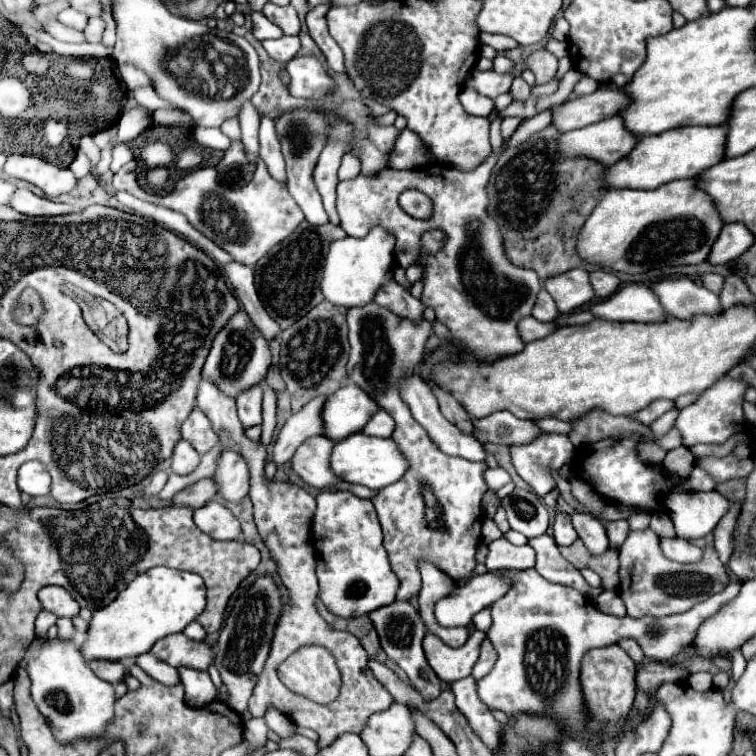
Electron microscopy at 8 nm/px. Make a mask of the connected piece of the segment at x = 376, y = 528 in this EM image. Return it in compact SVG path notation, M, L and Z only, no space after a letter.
M322 491L316 501L318 509L312 519L312 545L316 551L316 577L320 583L318 599L330 613L346 619L366 615L382 605L390 605L396 599L398 577L390 569L388 553L382 545L382 529L372 501L360 499L350 491Z

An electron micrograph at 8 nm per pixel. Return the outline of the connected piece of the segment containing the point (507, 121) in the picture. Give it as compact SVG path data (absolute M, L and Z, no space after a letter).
M507 117L501 122L501 135L504 139L508 139L514 133L521 123L521 119L517 117Z

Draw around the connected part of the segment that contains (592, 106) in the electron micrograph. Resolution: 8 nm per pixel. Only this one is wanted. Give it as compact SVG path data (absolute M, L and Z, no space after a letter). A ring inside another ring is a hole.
M596 89L590 95L574 97L562 105L556 105L552 123L566 133L618 115L630 103L632 99L622 89Z

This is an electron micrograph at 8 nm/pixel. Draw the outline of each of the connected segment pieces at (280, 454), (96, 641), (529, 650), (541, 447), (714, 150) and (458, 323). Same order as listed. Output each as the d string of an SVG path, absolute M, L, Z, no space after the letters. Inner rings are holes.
M320 395L306 403L298 413L294 413L282 427L276 443L274 443L274 457L276 465L284 465L292 459L298 445L302 445L308 437L316 437L324 433L324 421L320 417L324 407L326 395Z
M152 567L128 583L128 587L110 605L94 611L88 641L82 645L82 655L86 661L120 661L124 657L138 657L148 653L160 637L184 631L186 625L204 611L204 607L206 587L200 575L170 567Z
M728 497L730 501L730 509L728 513L720 519L720 523L714 529L714 547L718 551L718 559L722 561L722 565L726 567L726 573L730 577L728 585L724 587L724 591L712 595L710 599L706 599L704 603L698 603L696 607L692 607L686 613L680 615L668 615L668 617L642 617L642 619L632 619L632 617L614 617L608 613L598 611L596 605L592 605L580 591L566 587L566 585L558 585L552 581L546 581L544 577L540 577L534 569L524 569L524 571L516 571L516 569L496 569L496 571L488 571L492 575L498 577L508 577L510 581L510 589L490 605L490 613L492 613L492 627L488 631L488 639L492 641L496 653L498 653L498 661L494 665L494 669L478 681L478 693L480 699L490 707L490 709L498 709L504 711L506 715L540 715L540 717L552 717L556 721L556 725L574 741L582 741L588 743L592 747L596 747L596 741L590 741L588 729L590 729L590 715L588 715L588 707L584 705L584 693L582 693L582 685L580 685L580 663L586 651L596 649L596 647L608 647L618 643L620 639L634 639L644 655L652 661L660 661L666 663L672 657L676 657L678 653L682 653L684 649L694 645L696 639L696 631L698 627L714 617L722 605L726 605L728 601L732 601L738 591L740 591L740 579L730 571L728 561L732 555L732 529L736 525L736 519L740 515L740 507L742 503L734 497Z
M538 435L526 445L512 445L510 457L516 473L534 489L536 495L544 497L556 483L550 469L560 469L564 463L574 459L574 445L568 435Z
M728 125L716 127L678 127L660 135L642 137L640 145L632 149L624 161L608 167L608 187L630 187L630 189L656 189L674 179L698 177L702 171L724 159Z
M492 153L472 171L460 171L460 169L454 169L446 163L428 163L420 169L404 169L404 171L382 169L382 173L376 173L376 177L360 173L354 179L338 183L338 189L336 189L336 193L338 193L336 209L340 215L340 227L352 237L364 237L374 225L382 225L392 235L396 235L396 261L398 261L398 265L406 269L410 265L420 263L424 269L424 273L422 273L422 281L424 281L422 303L426 307L434 309L436 321L446 325L450 329L452 337L462 341L466 345L466 349L476 357L478 363L484 363L484 361L492 363L500 357L508 357L508 355L520 353L524 349L524 341L520 341L520 337L516 333L516 321L520 321L520 317L530 315L534 301L536 301L536 295L542 289L542 283L540 283L536 271L516 267L506 257L502 229L496 223L496 219L492 219L488 213L486 185L488 185L490 171L496 165L496 161L498 161L498 155ZM406 189L418 189L434 201L434 215L428 221L414 219L400 209L398 195ZM432 229L440 229L442 233L446 233L446 245L438 253L422 257L422 253L420 253L422 235L426 231L432 231Z

